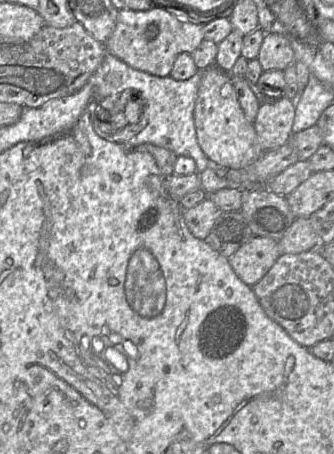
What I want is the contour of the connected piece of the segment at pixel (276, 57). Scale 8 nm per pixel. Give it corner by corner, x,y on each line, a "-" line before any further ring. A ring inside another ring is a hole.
266,33
257,57
263,71
282,70
295,62
290,42
277,33

